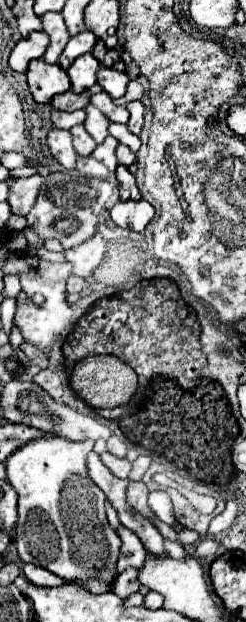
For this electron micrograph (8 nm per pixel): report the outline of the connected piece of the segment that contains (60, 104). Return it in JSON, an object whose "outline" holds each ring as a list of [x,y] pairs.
{"outline":[[[94,84],[92,88],[88,88],[86,92],[80,92],[80,94],[76,94],[76,92],[68,90],[68,92],[64,92],[64,94],[58,94],[58,96],[54,96],[54,100],[52,100],[52,106],[54,106],[56,110],[74,112],[74,110],[86,108],[86,104],[90,102],[90,98],[92,98],[94,94],[98,94],[98,92],[102,92],[102,86],[98,86],[98,84]]]}

